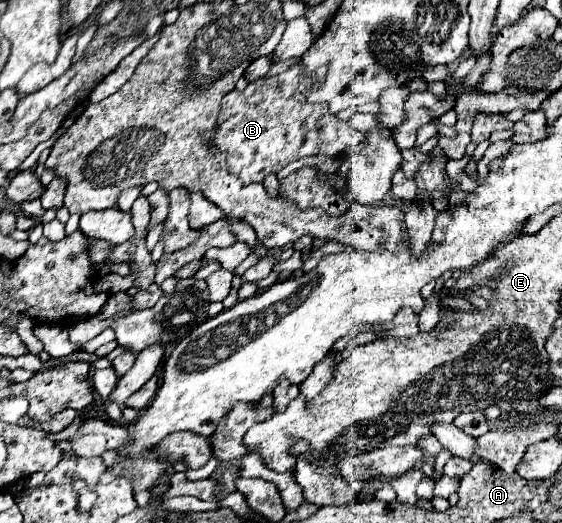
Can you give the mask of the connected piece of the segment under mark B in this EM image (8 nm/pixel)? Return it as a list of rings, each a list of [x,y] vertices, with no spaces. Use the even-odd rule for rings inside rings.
[[[293,66],[277,76],[259,78],[259,80],[251,82],[243,92],[233,90],[221,100],[221,112],[219,112],[219,124],[217,124],[219,130],[215,136],[215,146],[217,146],[217,150],[227,154],[229,172],[237,174],[243,184],[263,182],[263,178],[267,174],[277,174],[283,166],[287,166],[289,162],[299,160],[303,156],[315,156],[315,154],[339,156],[341,152],[347,152],[363,142],[363,134],[353,130],[347,122],[337,120],[329,112],[327,104],[311,106],[305,100],[305,94],[297,92],[299,78],[301,78],[301,66]]]

